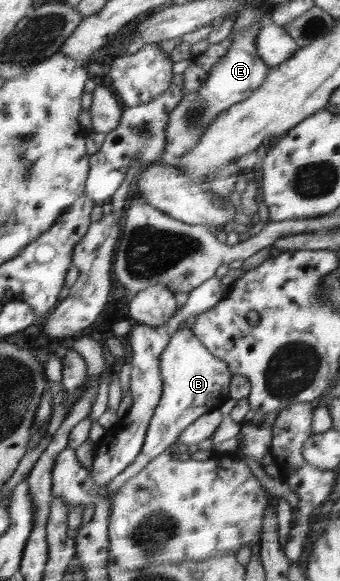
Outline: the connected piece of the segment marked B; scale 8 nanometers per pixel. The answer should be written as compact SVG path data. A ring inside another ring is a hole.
M182 326L170 338L169 344L159 356L159 373L163 380L162 396L151 417L147 438L132 467L110 481L109 493L117 491L117 487L121 487L125 481L141 471L159 453L169 450L169 446L174 444L179 433L197 417L219 411L230 400L230 382L233 374L223 360L209 353L209 350L193 335L191 329Z

